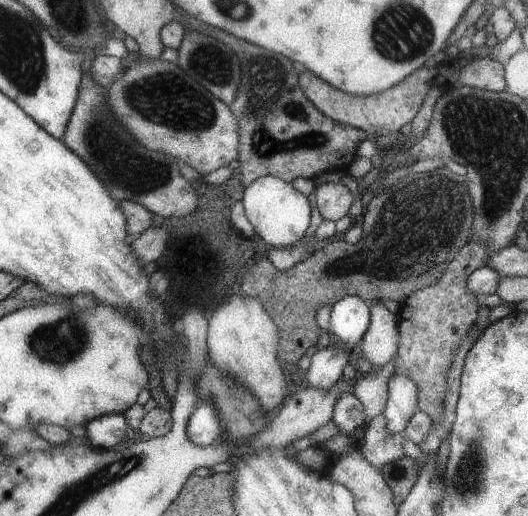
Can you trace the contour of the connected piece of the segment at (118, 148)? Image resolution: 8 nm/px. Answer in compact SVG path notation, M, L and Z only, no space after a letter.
M89 64L84 71L79 98L68 121L63 141L80 158L92 166L92 170L108 186L109 193L118 202L130 201L145 206L152 214L186 216L196 210L198 195L193 184L183 177L175 158L164 153L158 154L142 146L138 139L119 121L107 98L107 88L99 85L91 72Z

